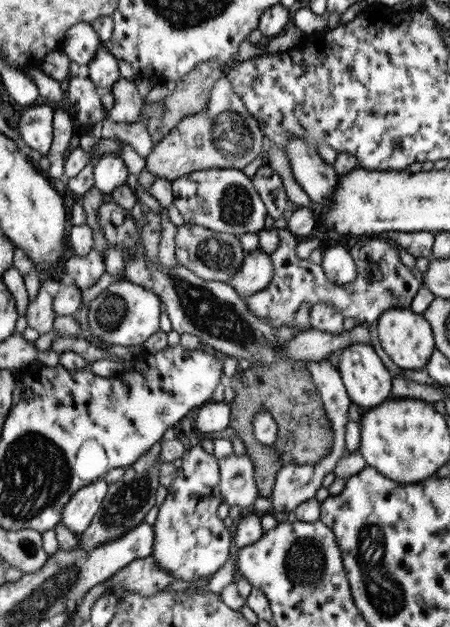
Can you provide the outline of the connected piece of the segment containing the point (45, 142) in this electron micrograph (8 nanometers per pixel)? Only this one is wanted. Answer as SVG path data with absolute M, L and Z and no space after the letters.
M46 104L30 105L19 117L20 139L34 151L44 156L52 145L53 109Z

